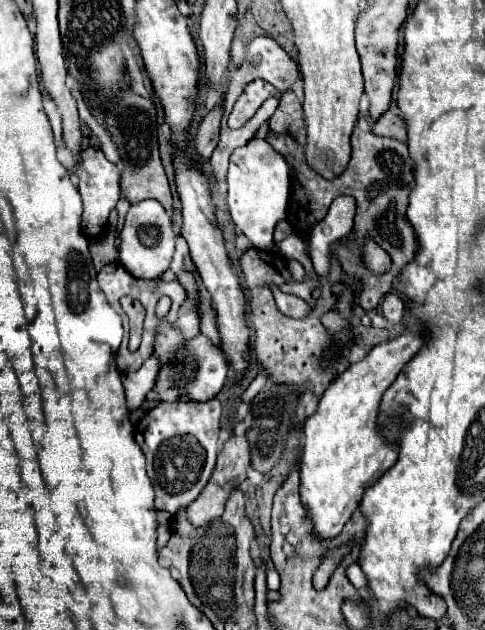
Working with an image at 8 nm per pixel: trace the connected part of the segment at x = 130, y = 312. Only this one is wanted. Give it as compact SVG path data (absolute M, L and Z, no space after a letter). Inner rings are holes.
M122 297L120 305L124 309L124 313L130 319L130 351L136 351L140 345L140 337L142 337L142 321L144 321L144 307L140 301L132 299L132 297Z

